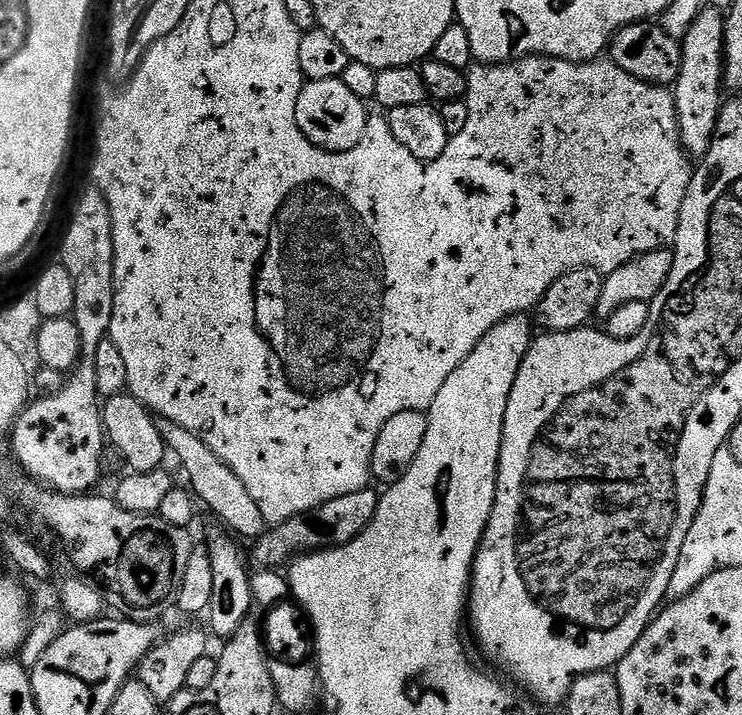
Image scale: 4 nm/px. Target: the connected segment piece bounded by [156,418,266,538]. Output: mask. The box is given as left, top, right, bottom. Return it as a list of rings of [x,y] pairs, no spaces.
[[[163,418],[157,419],[156,425],[165,445],[171,451],[172,448],[176,451],[176,456],[180,459],[185,474],[188,475],[189,482],[187,481],[187,483],[190,485],[191,491],[198,497],[199,503],[203,507],[205,504],[225,524],[221,525],[229,533],[240,538],[243,536],[259,537],[265,531],[266,521],[262,518],[257,504],[254,503],[254,498],[250,498],[250,490],[246,490],[246,486],[242,486],[242,482],[238,482],[234,470],[230,470],[230,466],[226,466],[222,462],[222,458],[218,458],[218,454],[214,454],[214,450],[210,450],[210,446],[206,446],[206,442],[202,442],[202,438],[198,438],[198,434]]]

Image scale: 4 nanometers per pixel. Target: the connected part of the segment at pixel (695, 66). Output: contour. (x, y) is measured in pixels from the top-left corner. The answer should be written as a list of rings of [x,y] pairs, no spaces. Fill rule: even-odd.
[[[705,6],[682,38],[682,66],[671,89],[676,103],[680,147],[692,158],[703,158],[716,138],[724,87],[724,17],[719,8]]]

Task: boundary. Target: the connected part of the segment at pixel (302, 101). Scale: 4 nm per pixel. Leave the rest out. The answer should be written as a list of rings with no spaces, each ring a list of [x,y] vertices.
[[[343,78],[335,80],[310,80],[305,83],[298,94],[298,130],[306,134],[306,138],[314,146],[327,152],[345,152],[354,150],[358,142],[362,142],[362,134],[368,129],[369,109],[366,110],[365,101],[358,98],[346,86]]]

